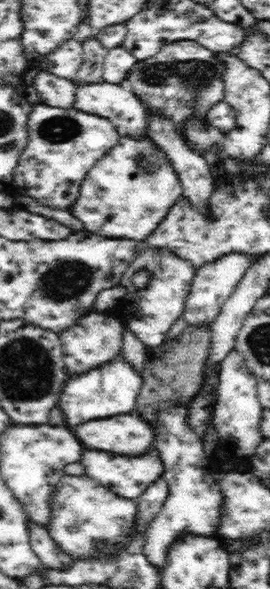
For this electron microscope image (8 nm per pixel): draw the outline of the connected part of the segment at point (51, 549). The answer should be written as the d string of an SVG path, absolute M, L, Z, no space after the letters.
M29 522L27 529L30 534L30 545L34 550L34 553L39 557L40 563L45 568L51 568L52 570L63 570L72 565L70 554L63 552L49 536L46 528L36 524L35 522Z

